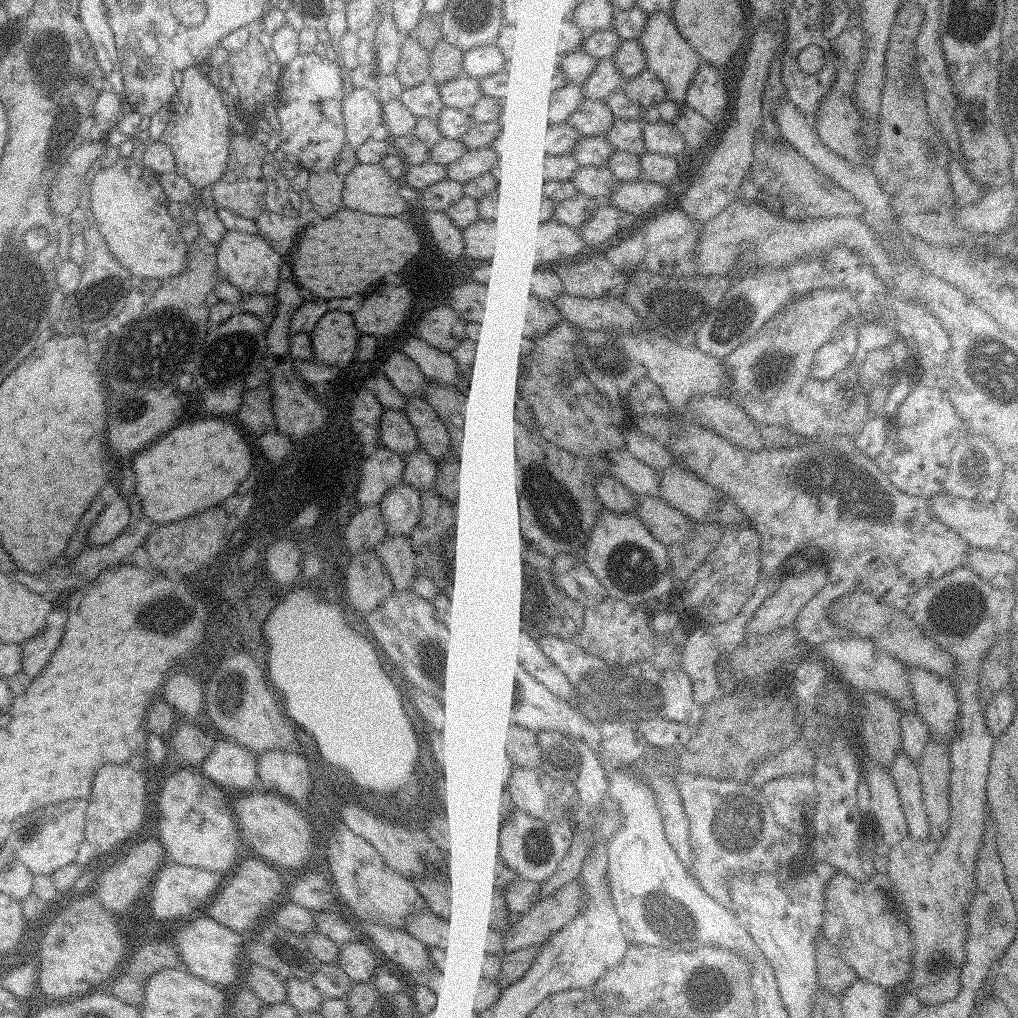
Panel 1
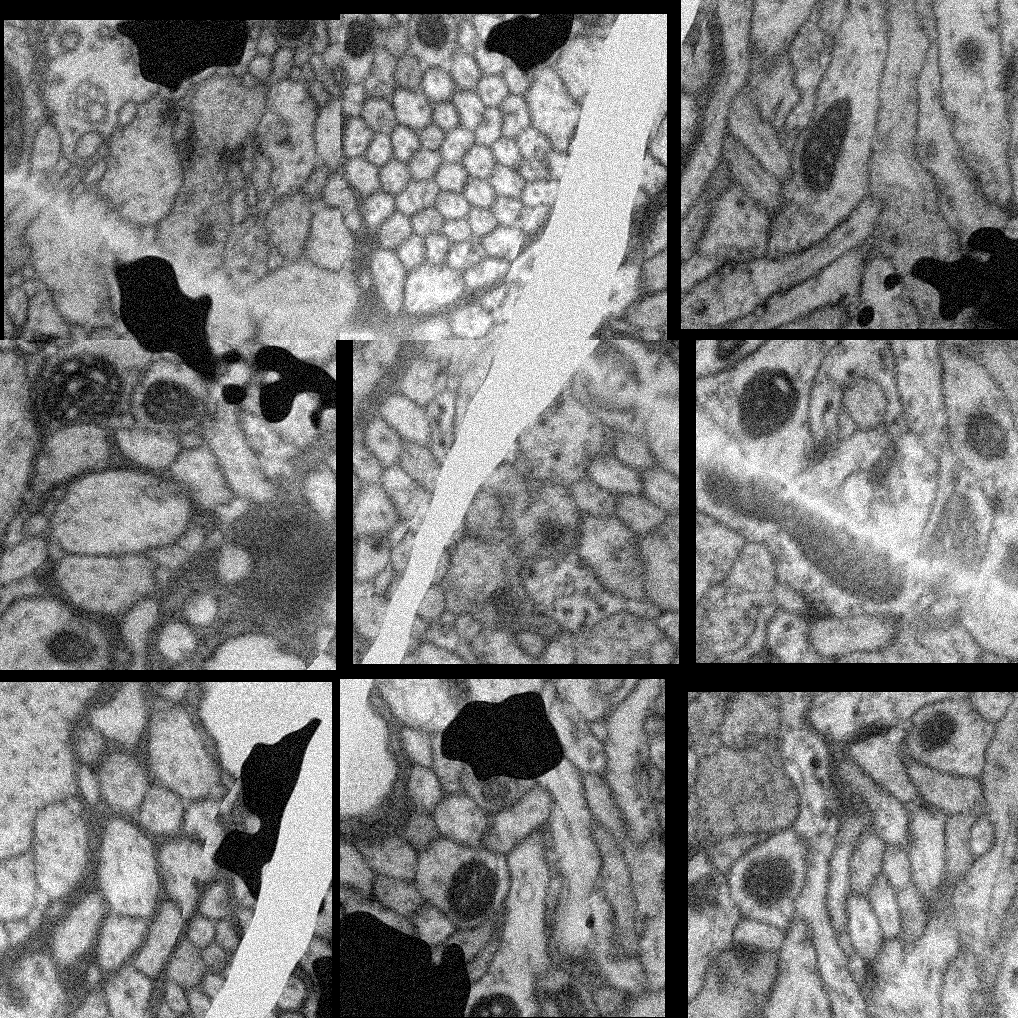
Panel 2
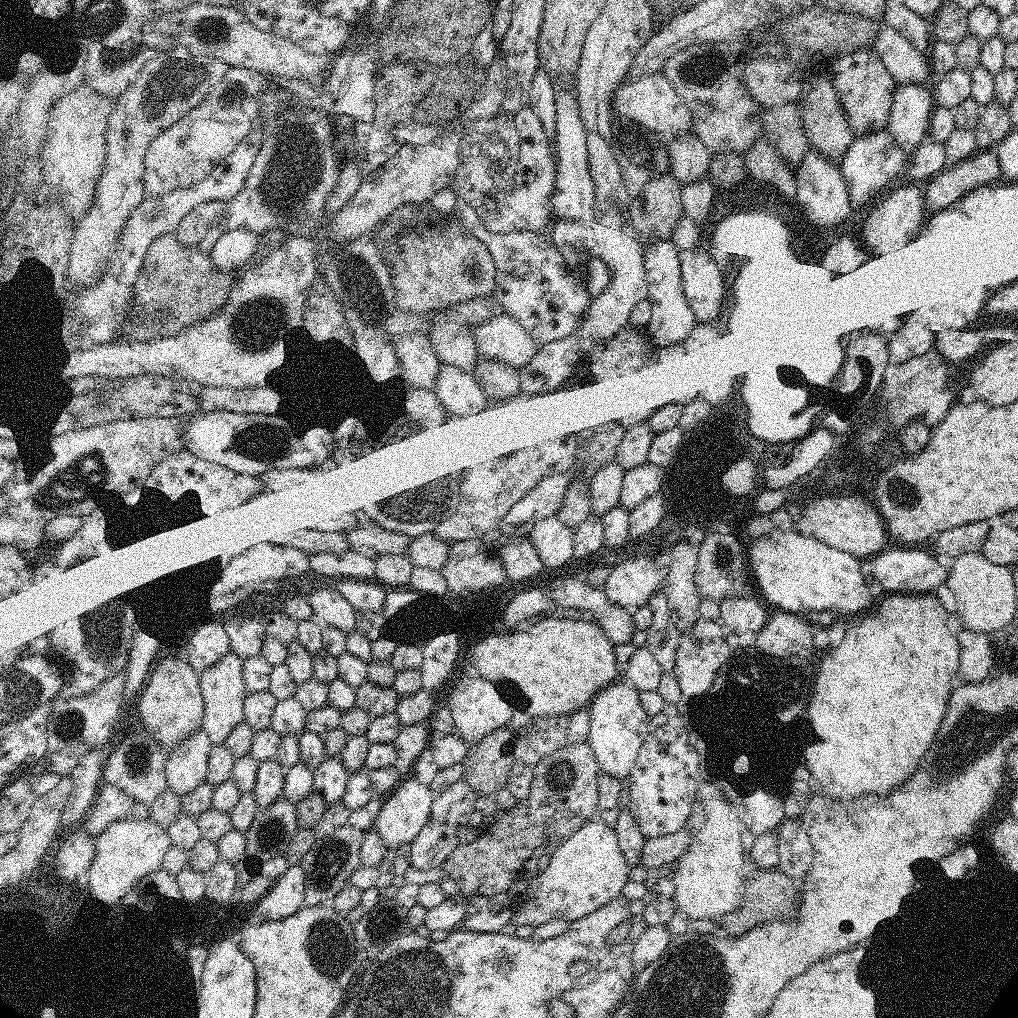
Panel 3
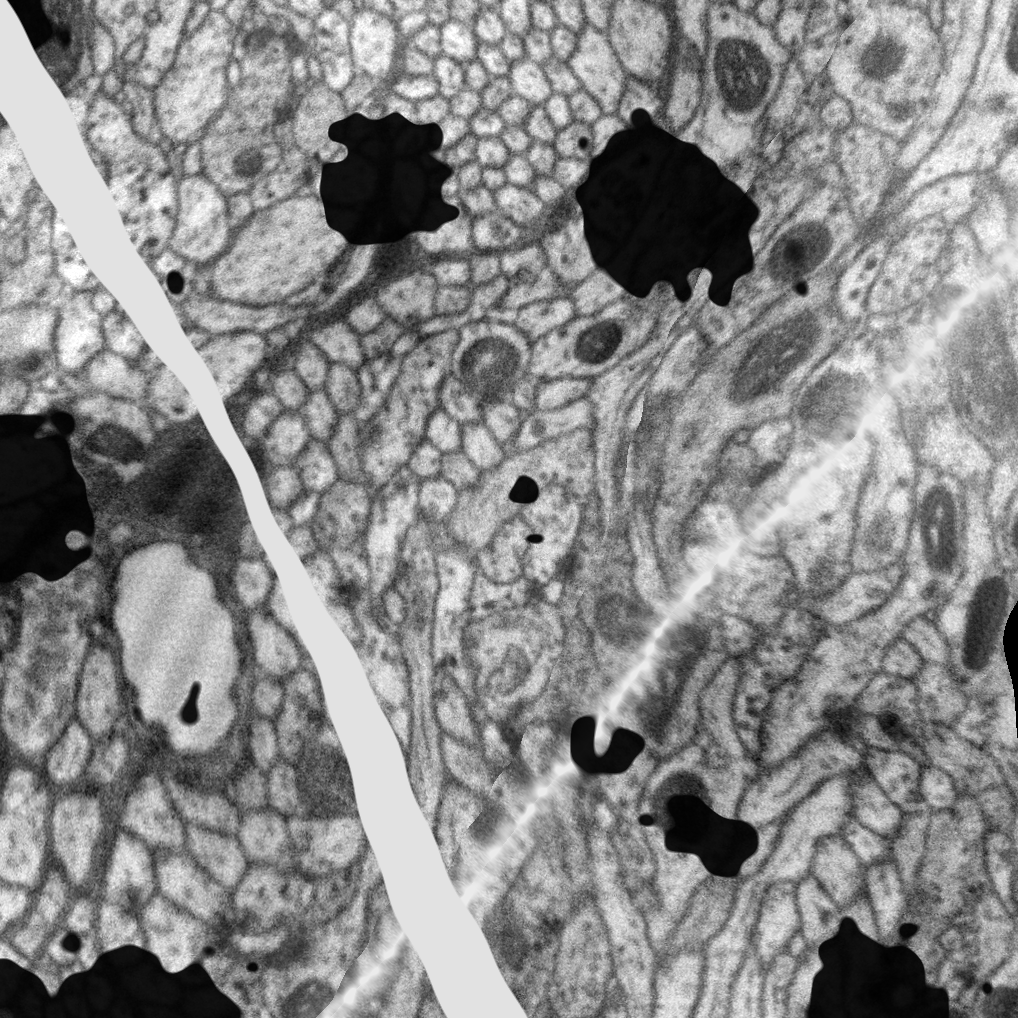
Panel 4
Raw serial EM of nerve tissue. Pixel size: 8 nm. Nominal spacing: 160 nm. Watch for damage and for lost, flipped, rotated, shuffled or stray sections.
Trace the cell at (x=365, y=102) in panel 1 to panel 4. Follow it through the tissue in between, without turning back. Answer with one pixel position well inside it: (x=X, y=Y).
(x=374, y=38)

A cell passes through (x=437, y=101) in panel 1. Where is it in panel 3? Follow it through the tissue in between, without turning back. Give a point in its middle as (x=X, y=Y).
(x=358, y=794)

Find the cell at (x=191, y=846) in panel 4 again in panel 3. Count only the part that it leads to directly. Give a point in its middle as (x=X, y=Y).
(x=782, y=125)

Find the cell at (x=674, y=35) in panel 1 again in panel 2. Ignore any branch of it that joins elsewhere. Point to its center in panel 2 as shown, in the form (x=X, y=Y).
(x=553, y=112)

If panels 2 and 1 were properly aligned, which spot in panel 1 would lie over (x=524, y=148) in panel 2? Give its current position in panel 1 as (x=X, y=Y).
(x=620, y=88)

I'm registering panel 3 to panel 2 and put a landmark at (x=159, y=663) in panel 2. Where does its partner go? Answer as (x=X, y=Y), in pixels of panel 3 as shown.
(x=833, y=430)

